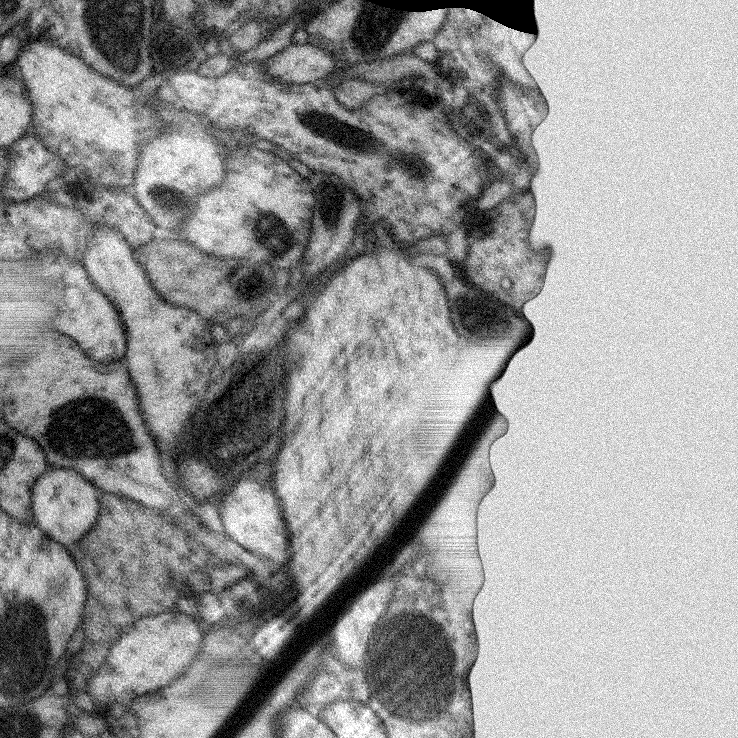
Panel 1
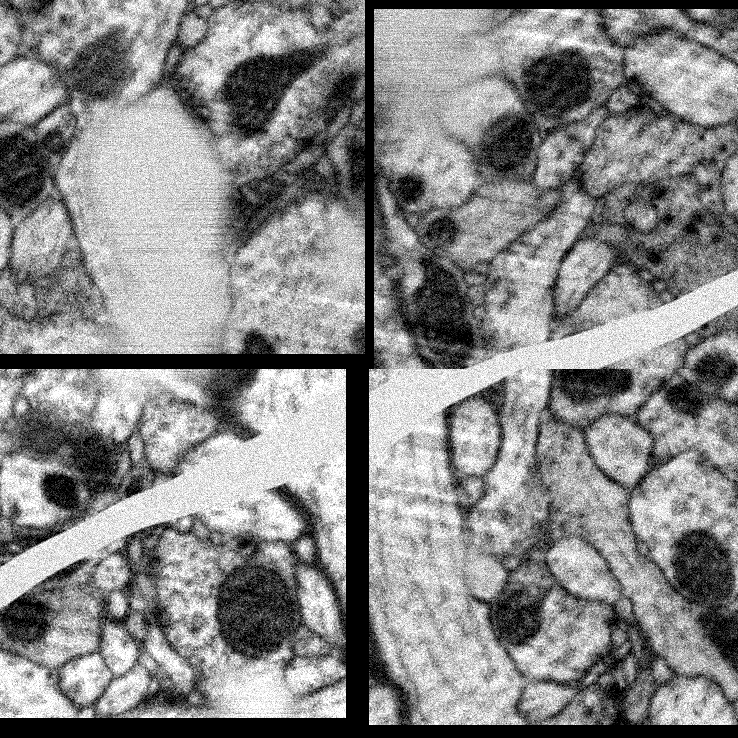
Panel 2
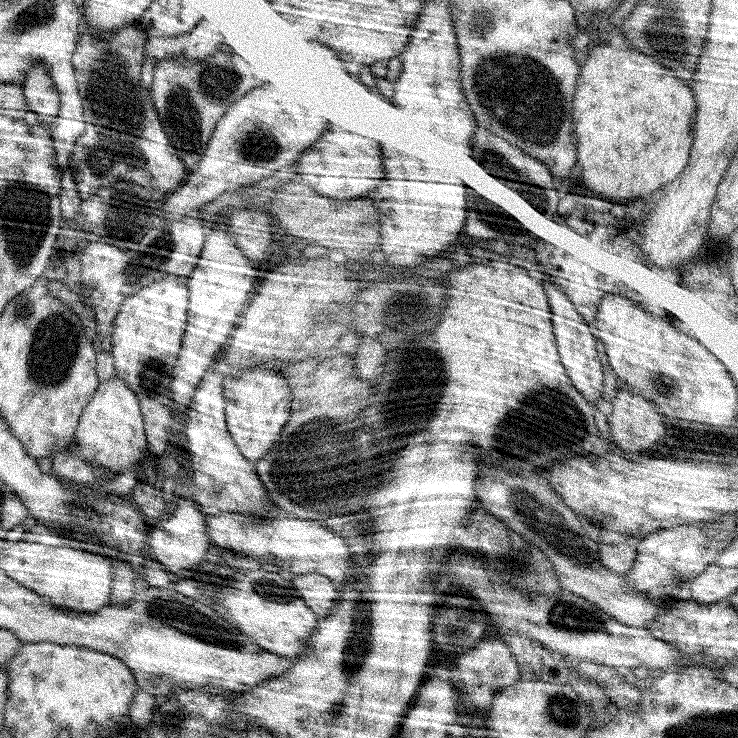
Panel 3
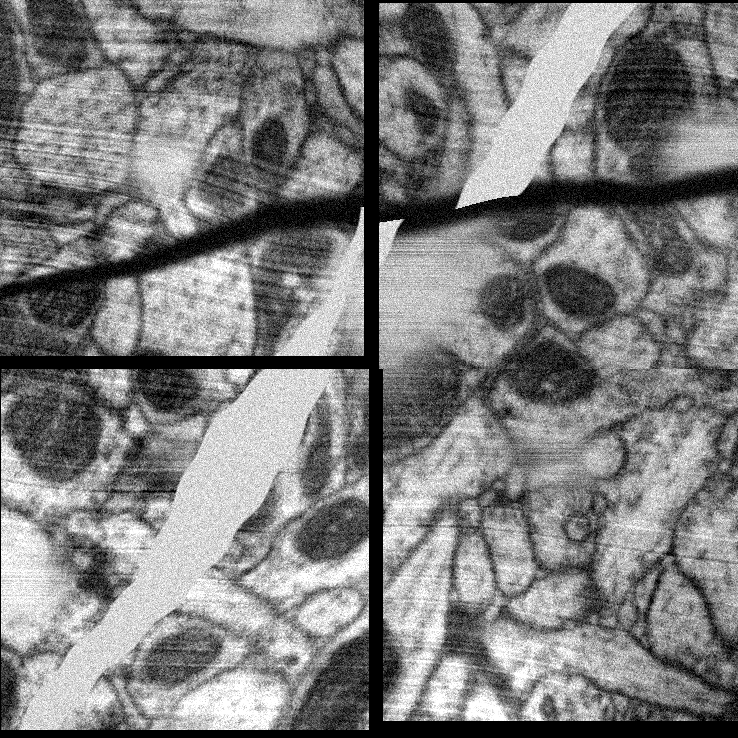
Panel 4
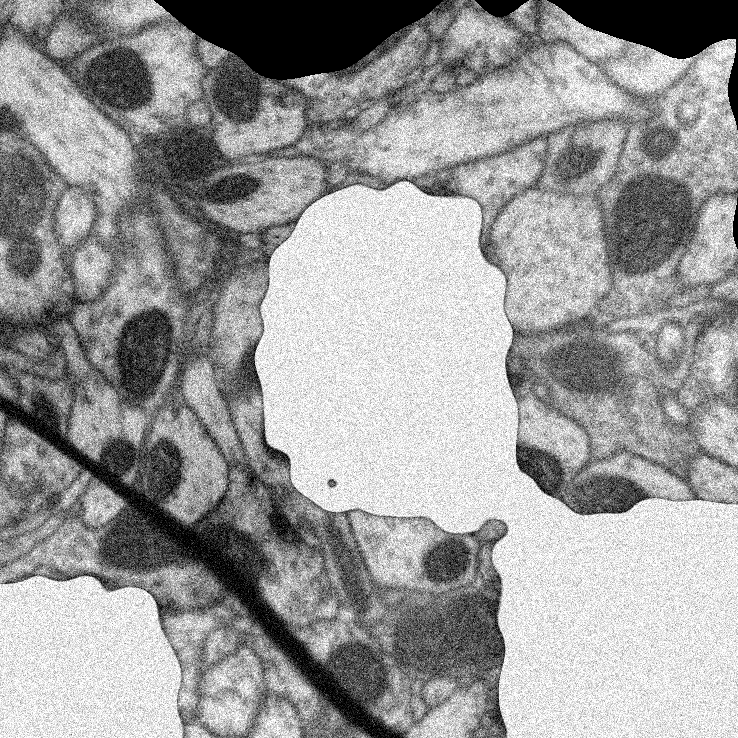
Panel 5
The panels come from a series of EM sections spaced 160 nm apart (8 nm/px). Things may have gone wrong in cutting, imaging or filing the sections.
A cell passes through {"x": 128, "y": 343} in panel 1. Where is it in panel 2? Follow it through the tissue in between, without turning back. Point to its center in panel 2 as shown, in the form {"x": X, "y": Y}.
{"x": 520, "y": 319}

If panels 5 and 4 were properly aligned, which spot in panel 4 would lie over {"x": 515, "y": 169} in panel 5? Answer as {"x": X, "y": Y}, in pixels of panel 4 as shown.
{"x": 116, "y": 46}

